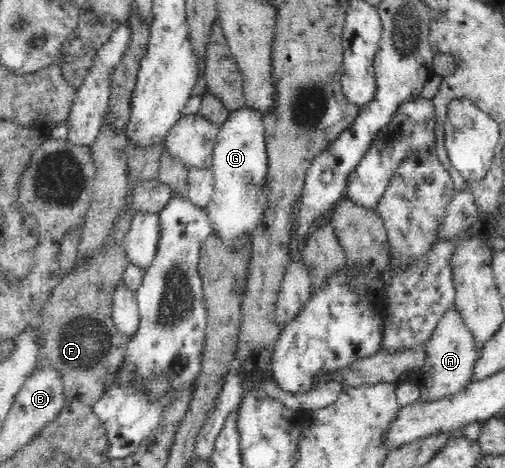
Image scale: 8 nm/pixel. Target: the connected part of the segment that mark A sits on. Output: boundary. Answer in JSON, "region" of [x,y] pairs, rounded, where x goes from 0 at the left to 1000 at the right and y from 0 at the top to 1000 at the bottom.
{"region":[[[901,660],[885,662],[869,684],[861,707],[840,735],[846,754],[842,784],[830,799],[828,825],[834,829],[834,859],[865,857],[921,831],[933,818],[941,771],[949,763],[941,722],[925,699],[917,675]]]}

